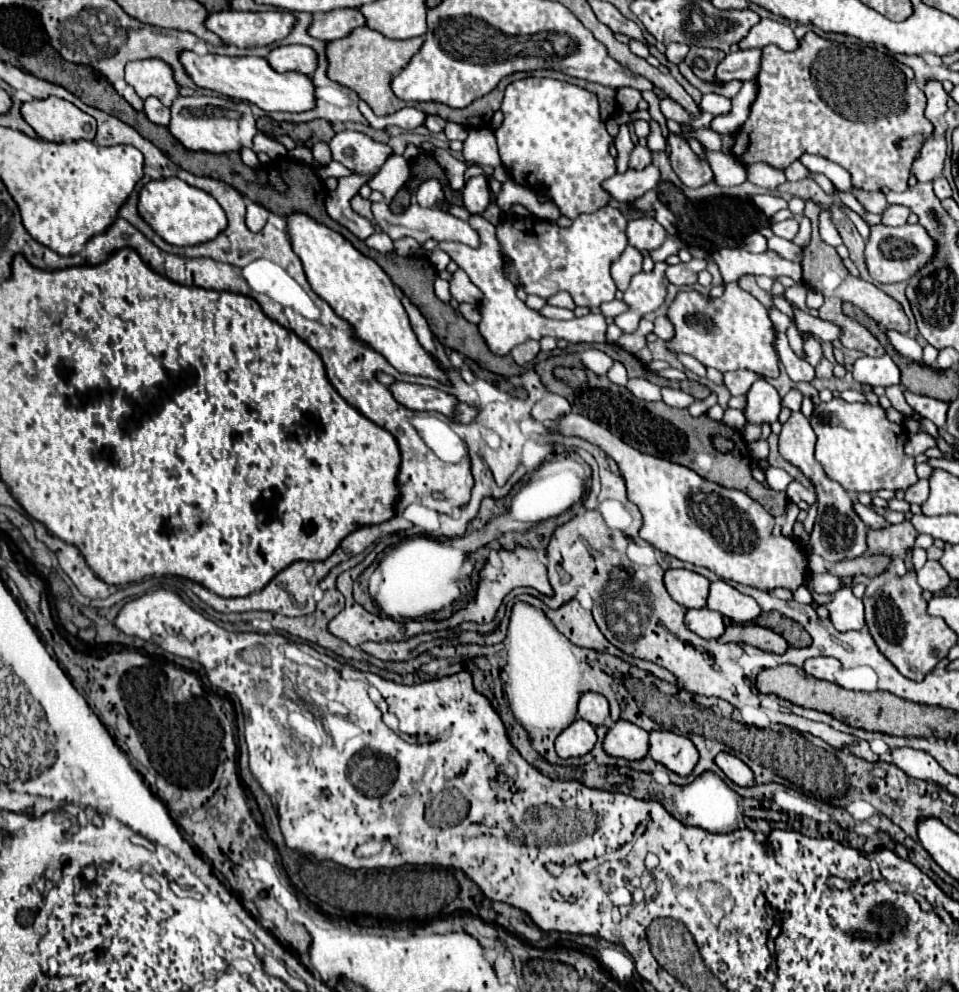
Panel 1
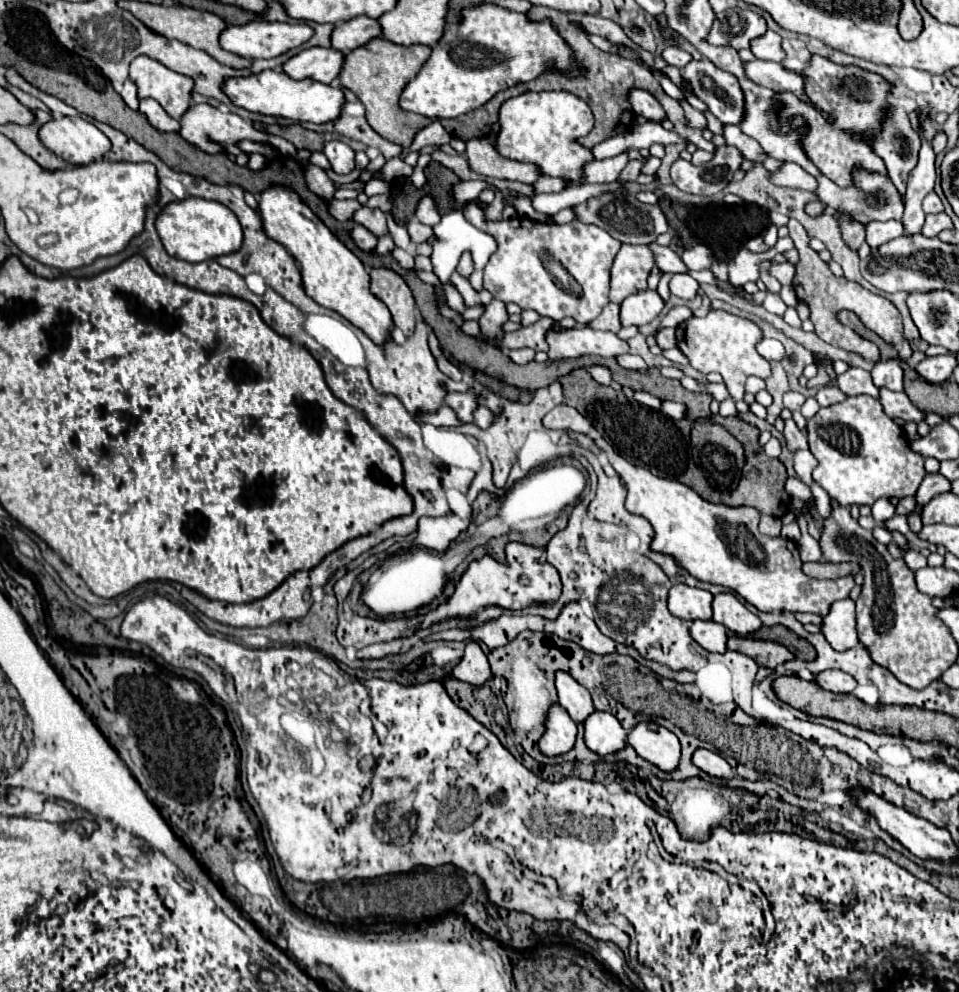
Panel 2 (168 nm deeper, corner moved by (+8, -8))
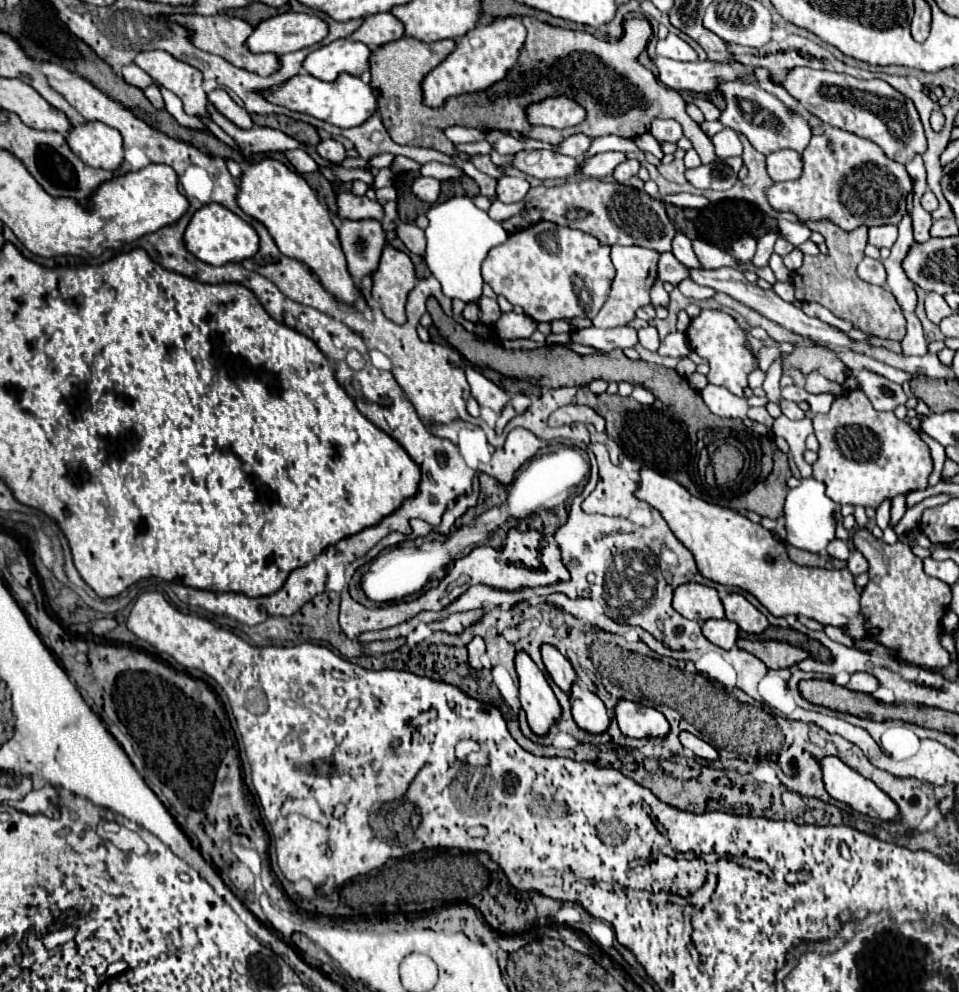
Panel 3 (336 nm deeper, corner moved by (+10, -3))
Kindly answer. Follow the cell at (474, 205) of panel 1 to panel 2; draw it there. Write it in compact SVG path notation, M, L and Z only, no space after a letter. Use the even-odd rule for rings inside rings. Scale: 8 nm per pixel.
M468 202L462 206L468 222L490 234L498 248L484 266L484 288L504 304L514 302L522 310L532 308L540 316L548 316L556 322L570 316L578 324L592 322L608 300L610 266L618 248L622 246L604 228L574 220L570 224L542 224L516 216L510 220L488 220L480 202ZM548 260L558 262L580 286L580 292L564 290L556 276L548 268Z

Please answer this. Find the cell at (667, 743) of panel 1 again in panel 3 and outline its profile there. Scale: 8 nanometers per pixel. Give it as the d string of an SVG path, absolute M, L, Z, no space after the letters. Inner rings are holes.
M618 699L614 715L620 731L628 737L664 737L670 731L670 725L660 711L636 701Z

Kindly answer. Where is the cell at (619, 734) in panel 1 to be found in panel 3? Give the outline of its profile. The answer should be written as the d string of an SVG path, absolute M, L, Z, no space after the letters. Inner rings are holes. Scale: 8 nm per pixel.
M578 681L572 683L570 689L570 705L572 717L580 729L590 733L604 733L610 725L610 715L606 705L600 701L598 695L582 687Z

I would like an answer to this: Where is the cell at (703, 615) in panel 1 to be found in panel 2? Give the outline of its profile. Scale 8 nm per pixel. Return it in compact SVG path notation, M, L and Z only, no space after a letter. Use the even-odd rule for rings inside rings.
M694 620L690 636L708 652L726 652L726 626L712 620Z

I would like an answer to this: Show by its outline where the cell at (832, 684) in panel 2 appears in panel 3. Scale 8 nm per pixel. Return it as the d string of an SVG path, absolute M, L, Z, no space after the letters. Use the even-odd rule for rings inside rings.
M856 673L856 675L850 677L850 683L848 683L846 687L852 689L852 691L874 693L874 691L880 687L880 683L878 683L878 679L876 679L874 675L870 675L870 673Z

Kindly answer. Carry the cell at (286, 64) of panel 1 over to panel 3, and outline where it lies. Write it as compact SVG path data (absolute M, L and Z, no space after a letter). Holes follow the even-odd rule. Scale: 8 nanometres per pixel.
M338 39L312 51L304 61L304 69L324 81L334 81L340 73L360 77L370 71L370 55L372 51L364 43L354 39Z

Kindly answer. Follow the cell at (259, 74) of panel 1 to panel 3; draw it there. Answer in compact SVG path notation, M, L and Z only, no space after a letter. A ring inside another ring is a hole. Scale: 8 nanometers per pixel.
M296 75L292 79L288 79L288 83L274 87L270 93L266 93L266 97L292 111L308 113L308 115L322 119L326 123L332 123L336 127L350 129L350 127L358 127L358 125L366 123L368 117L374 115L374 111L378 109L380 93L376 89L372 89L370 83L366 83L354 75L340 75L336 81L320 81L312 75Z

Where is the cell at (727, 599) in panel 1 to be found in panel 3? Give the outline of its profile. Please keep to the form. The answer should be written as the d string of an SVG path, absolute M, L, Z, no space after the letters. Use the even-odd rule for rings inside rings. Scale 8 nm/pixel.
M730 593L722 599L724 609L726 609L726 619L734 621L740 625L742 631L760 635L762 631L768 629L768 619L764 613L760 613L744 595L740 593Z

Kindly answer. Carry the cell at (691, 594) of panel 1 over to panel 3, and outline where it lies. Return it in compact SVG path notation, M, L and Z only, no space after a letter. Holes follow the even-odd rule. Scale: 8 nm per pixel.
M700 583L680 585L674 593L674 607L680 611L680 615L694 621L724 619L724 607L718 591Z

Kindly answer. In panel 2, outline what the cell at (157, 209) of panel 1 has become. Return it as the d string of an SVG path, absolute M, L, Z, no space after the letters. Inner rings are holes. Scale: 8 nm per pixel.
M194 196L168 202L156 216L156 230L166 252L188 262L202 262L222 254L230 254L242 244L242 228L238 218L220 202Z

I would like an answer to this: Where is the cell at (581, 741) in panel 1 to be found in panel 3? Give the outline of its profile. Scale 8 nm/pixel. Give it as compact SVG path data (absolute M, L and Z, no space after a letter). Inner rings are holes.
M524 651L516 653L514 665L520 681L520 705L526 711L528 725L536 735L546 735L550 725L554 725L560 717L560 705L554 691L542 671Z

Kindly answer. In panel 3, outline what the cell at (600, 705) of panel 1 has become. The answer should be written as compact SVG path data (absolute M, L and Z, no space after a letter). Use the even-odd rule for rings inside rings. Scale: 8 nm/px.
M540 645L540 653L542 653L542 663L546 665L546 671L550 673L552 681L564 691L568 693L568 687L572 687L572 683L576 681L576 673L570 665L570 661L554 647L554 645Z

